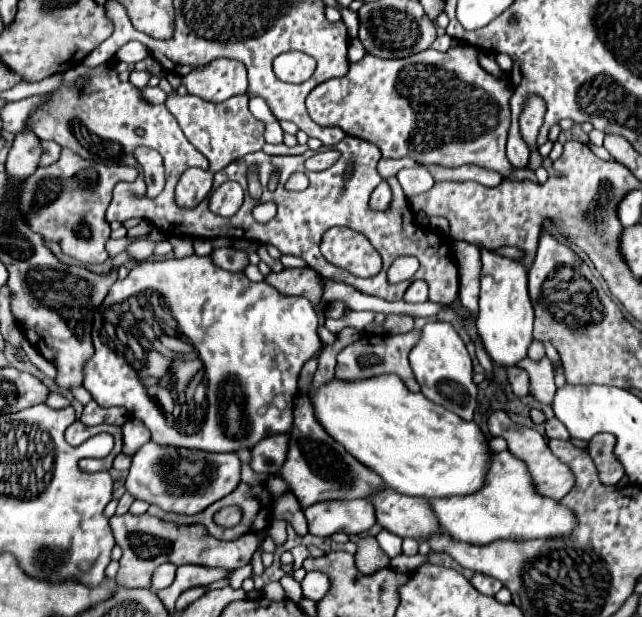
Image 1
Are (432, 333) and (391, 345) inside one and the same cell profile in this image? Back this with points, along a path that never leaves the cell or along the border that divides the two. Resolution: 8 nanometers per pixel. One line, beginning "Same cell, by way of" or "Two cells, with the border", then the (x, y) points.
Two cells, with the border (421, 331), (421, 340), (417, 342), (417, 345), (409, 354), (409, 362), (416, 381), (421, 385), (421, 391)

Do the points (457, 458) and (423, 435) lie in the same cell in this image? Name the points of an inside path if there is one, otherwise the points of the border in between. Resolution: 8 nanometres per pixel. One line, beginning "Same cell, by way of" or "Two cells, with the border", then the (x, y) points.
Same cell, by way of (454, 461)

